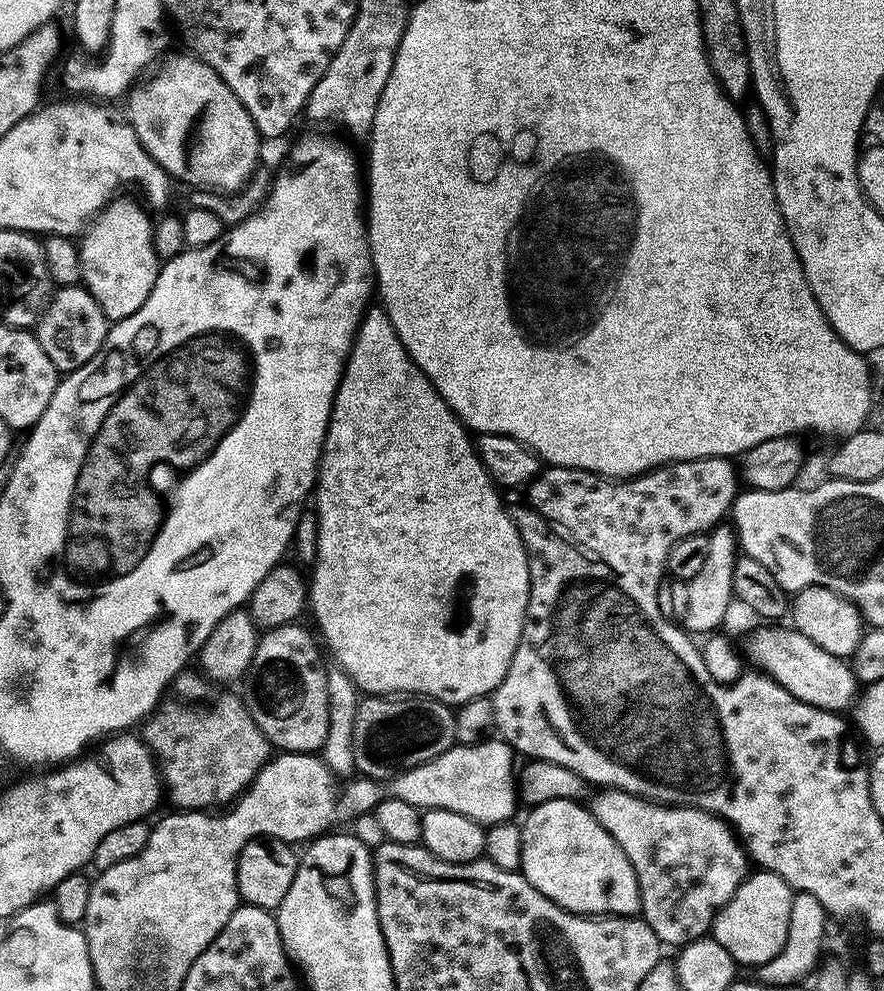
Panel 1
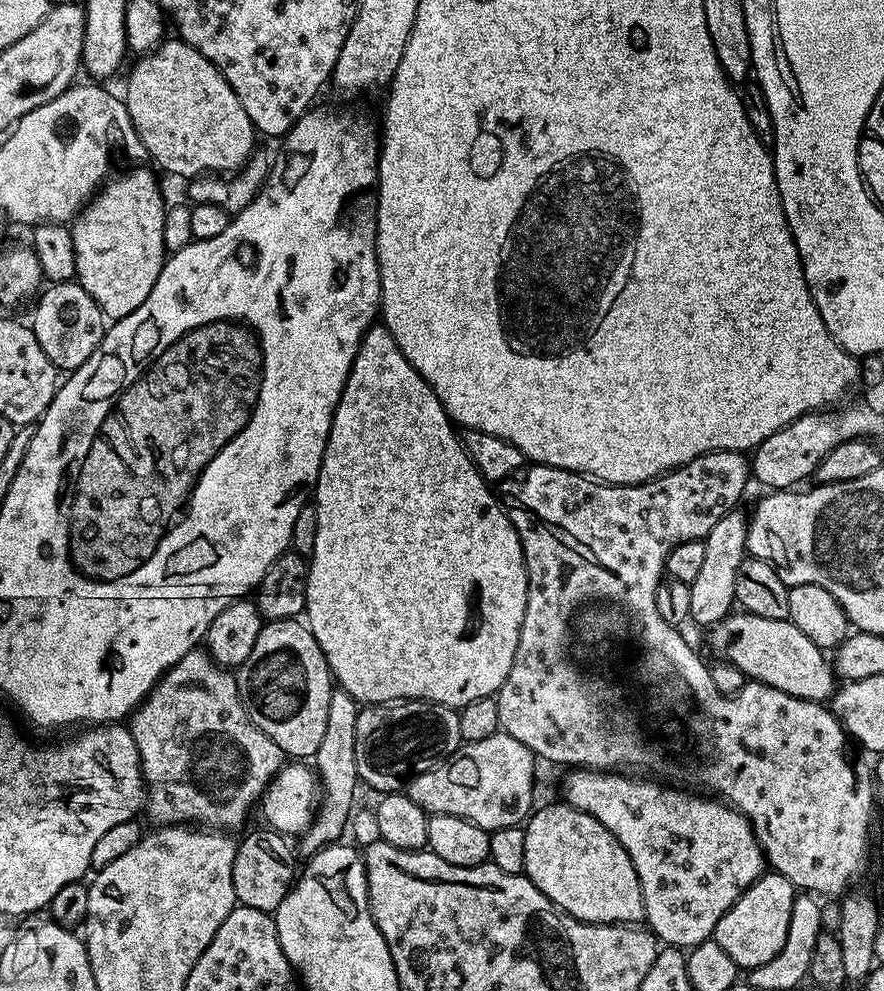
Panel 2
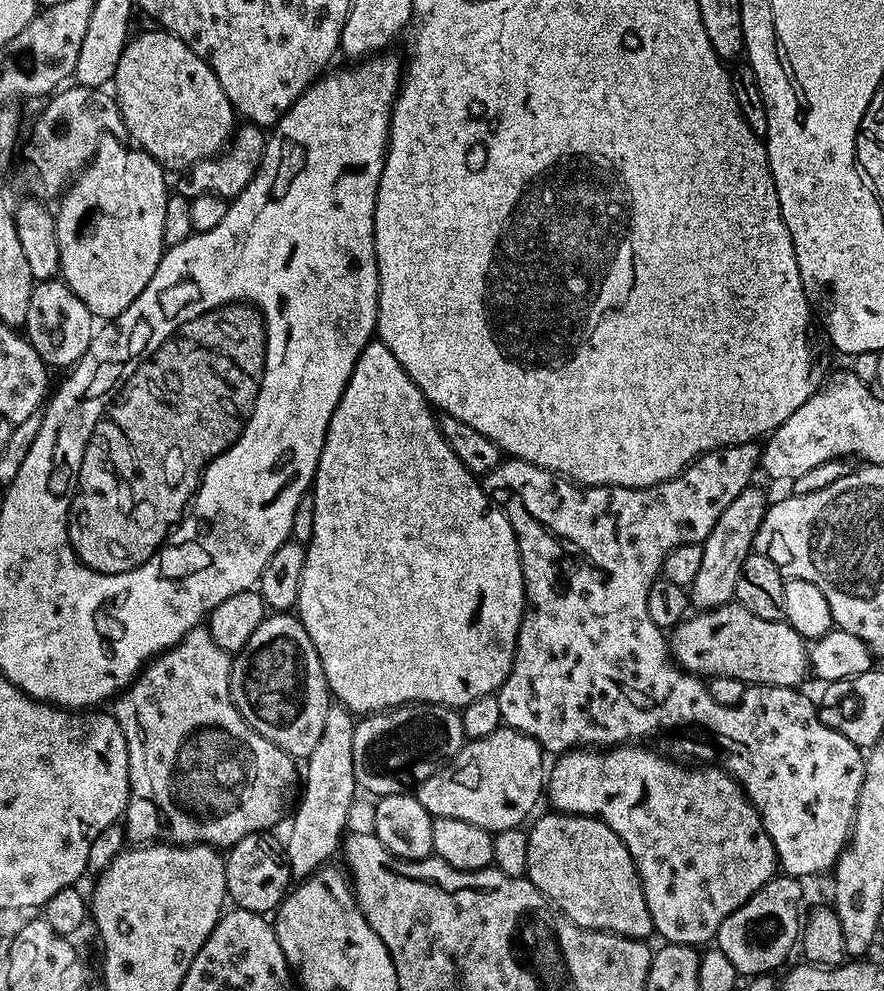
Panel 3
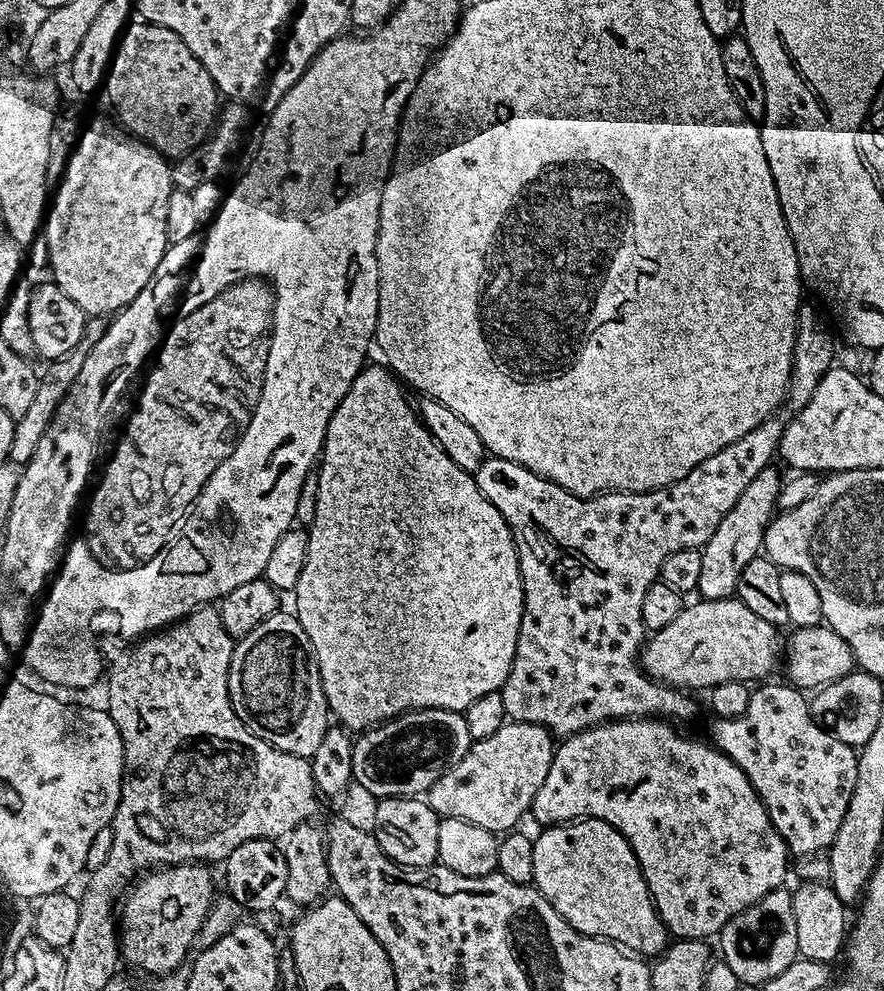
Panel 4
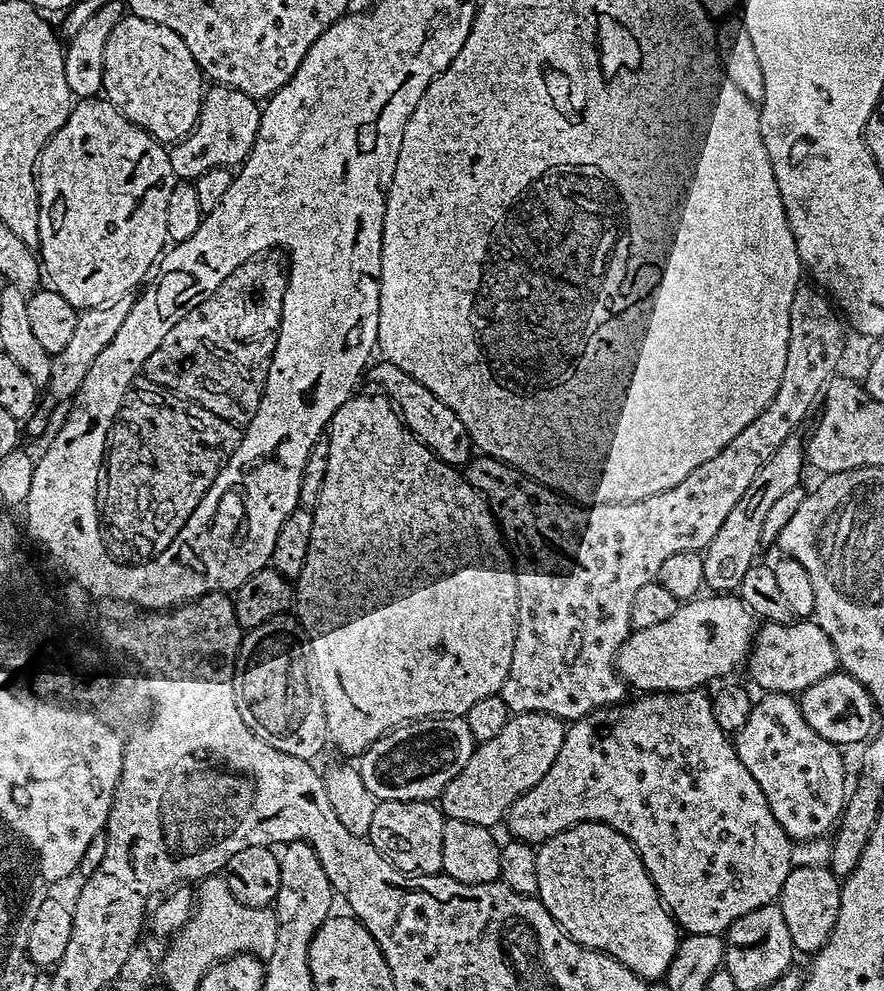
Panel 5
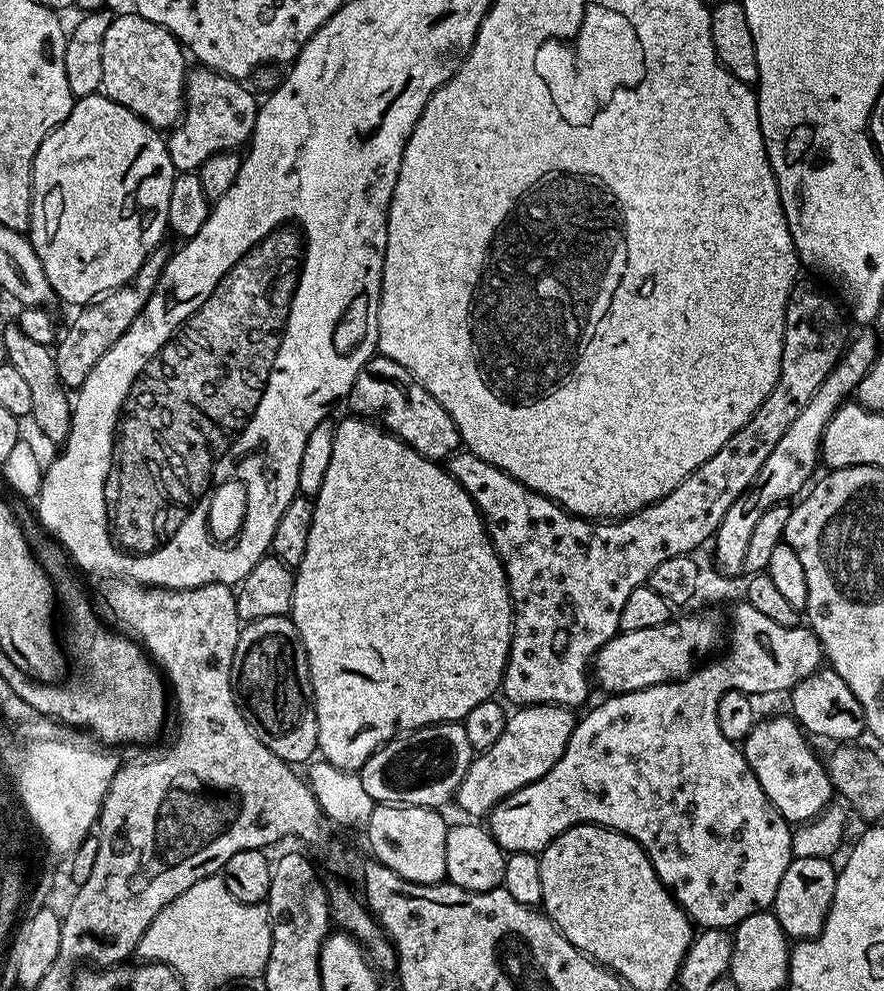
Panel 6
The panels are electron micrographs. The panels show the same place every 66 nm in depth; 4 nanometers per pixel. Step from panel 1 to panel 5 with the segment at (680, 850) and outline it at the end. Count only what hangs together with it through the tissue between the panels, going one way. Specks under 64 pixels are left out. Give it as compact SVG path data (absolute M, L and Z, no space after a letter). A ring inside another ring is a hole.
M707 691L694 692L658 692L644 694L633 704L621 702L613 704L611 708L599 708L589 716L575 721L564 733L564 745L558 750L558 758L554 758L554 766L546 770L546 778L538 782L538 786L531 788L526 794L522 794L513 802L508 810L506 825L512 831L511 835L517 840L526 840L533 846L539 846L544 841L556 836L559 832L565 832L567 828L573 828L576 824L595 822L605 824L618 834L622 834L634 847L636 853L642 858L654 886L658 890L660 900L667 906L677 925L688 934L714 934L715 936L727 933L729 926L738 922L742 914L750 914L750 910L758 910L758 906L766 906L777 899L782 890L786 876L790 874L792 866L793 841L788 839L786 830L778 826L778 818L770 814L770 806L766 802L766 794L762 794L762 786L754 782L750 770L742 766L742 758L738 758L733 741L729 733L724 732L714 722L714 710L712 709L712 697Z

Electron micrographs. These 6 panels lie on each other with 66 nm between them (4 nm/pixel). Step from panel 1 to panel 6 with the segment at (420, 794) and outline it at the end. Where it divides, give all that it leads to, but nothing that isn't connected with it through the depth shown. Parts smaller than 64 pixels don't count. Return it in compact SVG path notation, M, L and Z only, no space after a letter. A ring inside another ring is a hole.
M530 704L517 707L509 715L506 730L502 730L498 742L494 742L494 746L490 746L490 750L473 755L472 765L468 767L468 773L462 778L456 791L454 804L457 804L468 815L465 817L487 817L492 809L498 806L500 800L505 800L510 794L522 790L522 786L542 778L564 757L564 751L570 742L572 731L576 729L577 719L577 713L562 704Z

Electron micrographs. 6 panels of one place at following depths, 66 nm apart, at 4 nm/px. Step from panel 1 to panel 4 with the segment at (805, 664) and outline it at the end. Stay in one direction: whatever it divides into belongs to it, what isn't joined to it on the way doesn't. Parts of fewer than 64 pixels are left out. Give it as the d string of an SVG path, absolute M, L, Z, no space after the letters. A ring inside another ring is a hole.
M738 598L697 601L684 607L674 622L645 639L638 656L645 674L681 690L711 690L722 682L760 682L771 677L768 675L776 668L776 655L782 652L782 640L776 637L777 625L758 618Z

